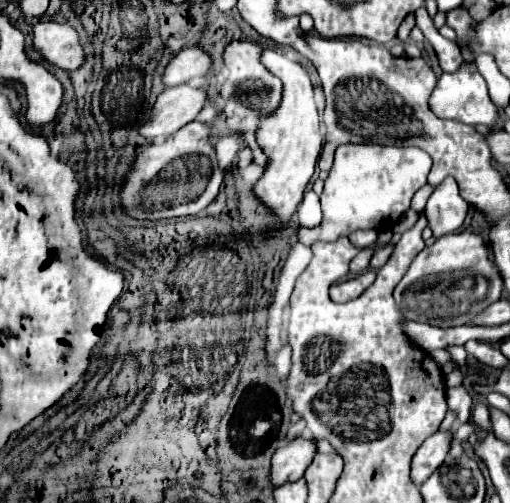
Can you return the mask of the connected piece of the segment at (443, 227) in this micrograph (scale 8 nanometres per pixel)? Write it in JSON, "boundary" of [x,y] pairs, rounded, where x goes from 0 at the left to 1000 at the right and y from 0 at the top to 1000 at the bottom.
{"boundary":[[[876,352],[869,364],[853,372],[829,423],[841,439],[841,455],[849,459],[849,471],[861,475],[869,467],[880,467],[904,455],[916,431],[916,416],[920,416],[920,404],[912,404],[908,392],[900,388],[892,356]]]}

